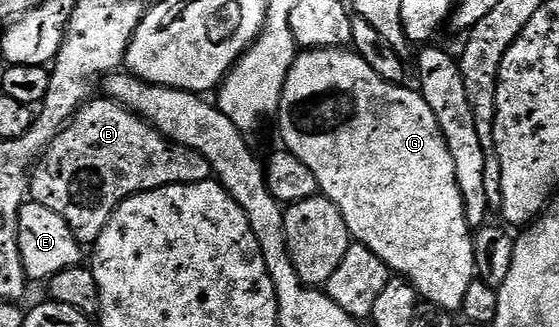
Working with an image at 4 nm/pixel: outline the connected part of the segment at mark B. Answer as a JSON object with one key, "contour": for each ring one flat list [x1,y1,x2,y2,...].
{"contour":[[90,100,81,106,72,121,45,150,44,157,33,166,29,178,30,198,43,207,51,207,55,215,63,215,75,239,82,243,95,243,103,227,107,227,111,215,129,197,152,189,162,189,164,185,194,185,208,181,211,177,209,164,203,155,167,140,155,126,138,117,135,112,125,109,120,102,97,100]]}

